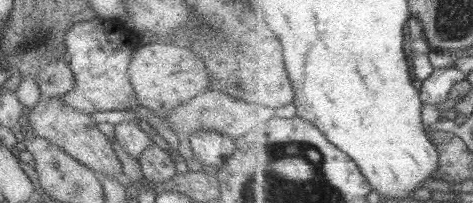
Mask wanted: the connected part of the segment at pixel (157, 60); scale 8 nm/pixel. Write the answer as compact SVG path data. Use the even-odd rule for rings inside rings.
M157 41L141 45L132 54L128 72L140 106L163 118L179 105L210 89L205 62L191 48L176 43Z

